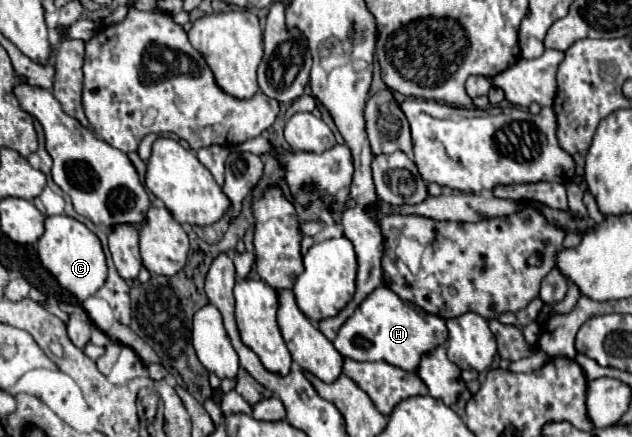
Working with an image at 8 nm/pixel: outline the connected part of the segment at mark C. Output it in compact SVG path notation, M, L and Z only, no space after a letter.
M46 216L44 234L38 240L38 256L44 268L48 268L62 288L72 292L80 302L94 296L106 282L106 256L98 236L88 230L80 220L70 216Z

